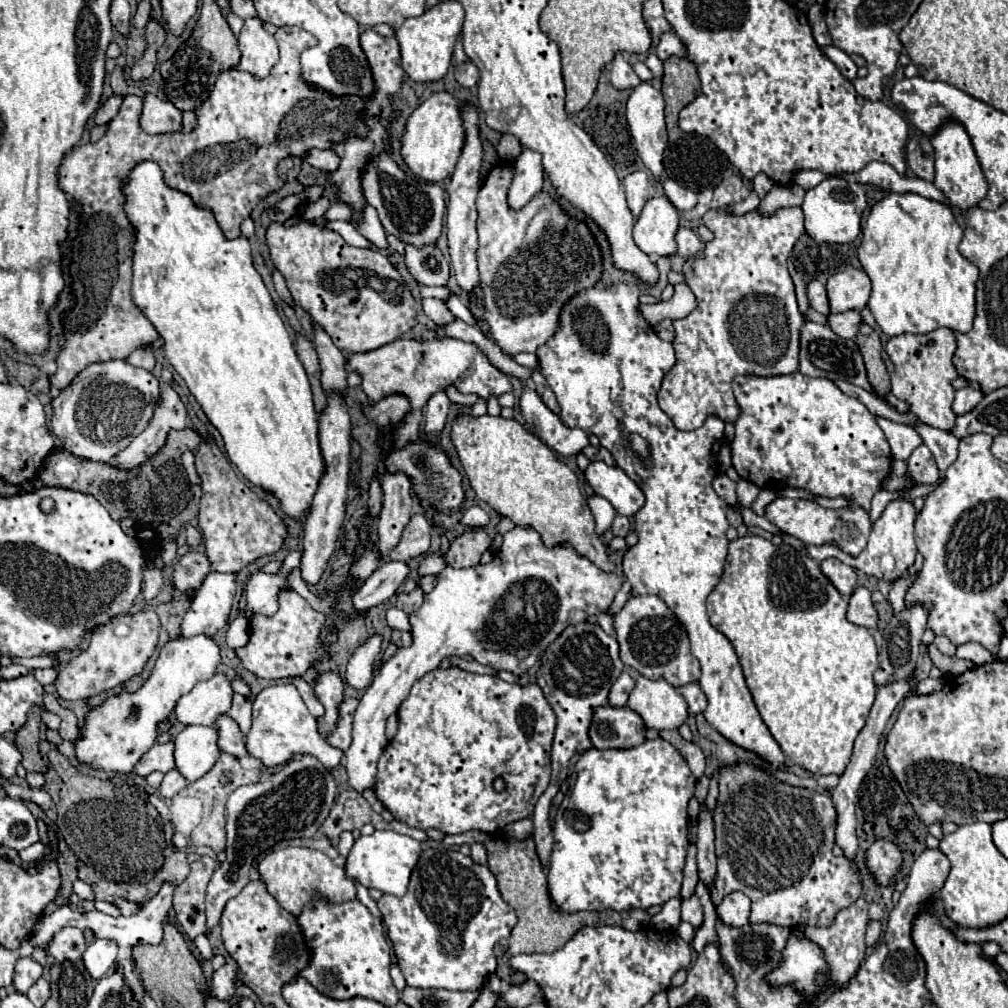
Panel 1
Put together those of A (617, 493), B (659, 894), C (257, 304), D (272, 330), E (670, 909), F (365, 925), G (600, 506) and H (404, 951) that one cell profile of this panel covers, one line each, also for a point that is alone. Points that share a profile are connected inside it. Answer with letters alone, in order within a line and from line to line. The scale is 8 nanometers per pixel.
A
B
C D
E
F
G
H

